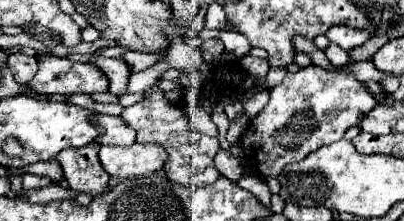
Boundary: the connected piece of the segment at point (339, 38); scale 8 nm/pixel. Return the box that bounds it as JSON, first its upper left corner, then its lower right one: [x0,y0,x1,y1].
[327,27,357,51]

